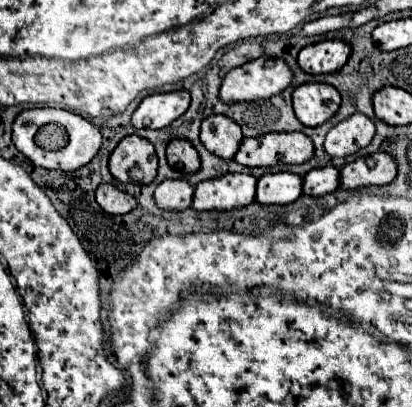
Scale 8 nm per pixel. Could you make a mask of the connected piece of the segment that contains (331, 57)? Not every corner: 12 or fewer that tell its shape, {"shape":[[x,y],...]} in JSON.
{"shape":[[324,40],[298,54],[306,74],[334,74],[346,64],[350,46]]}

